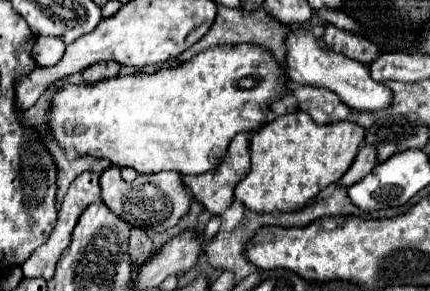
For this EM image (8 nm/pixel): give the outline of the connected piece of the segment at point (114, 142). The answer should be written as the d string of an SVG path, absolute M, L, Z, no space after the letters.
M242 45L242 49L206 49L206 53L198 53L196 57L192 57L186 63L180 63L176 67L158 69L154 73L134 73L134 75L126 75L126 77L118 75L118 77L104 79L104 81L98 81L98 83L92 83L92 85L66 83L50 99L50 111L46 113L46 125L48 125L52 137L58 141L58 145L62 149L74 147L78 155L90 155L90 157L96 157L96 159L108 159L118 169L130 167L136 173L144 173L144 175L146 173L160 173L160 171L178 171L182 175L194 175L194 173L198 175L198 173L206 173L208 169L214 169L222 161L222 157L224 157L224 153L228 149L228 143L232 141L232 137L236 133L240 133L240 131L256 131L266 121L266 113L270 113L270 101L274 97L282 95L284 81L286 81L284 67L278 65L276 61L272 63L270 57L266 57L266 53L262 53L262 49L250 49L250 45Z

